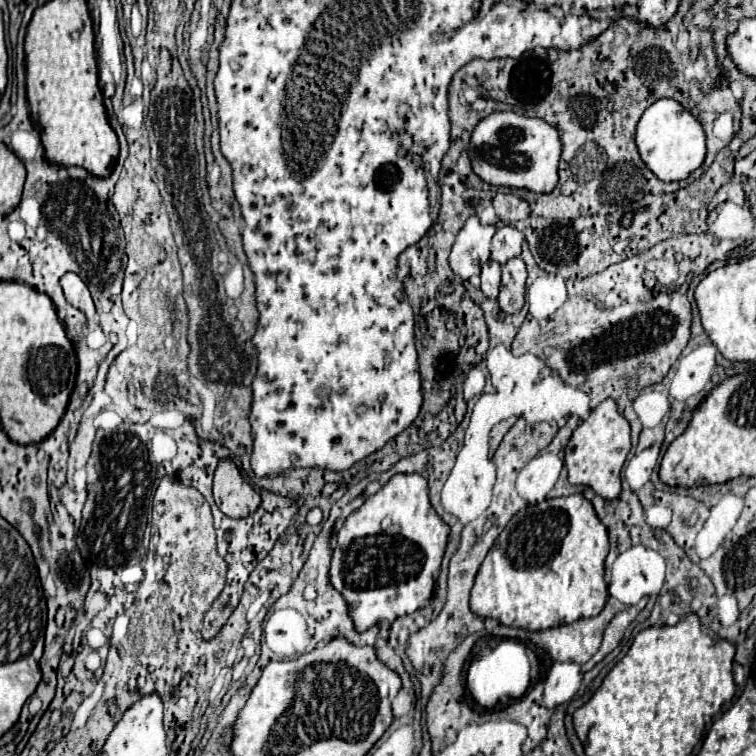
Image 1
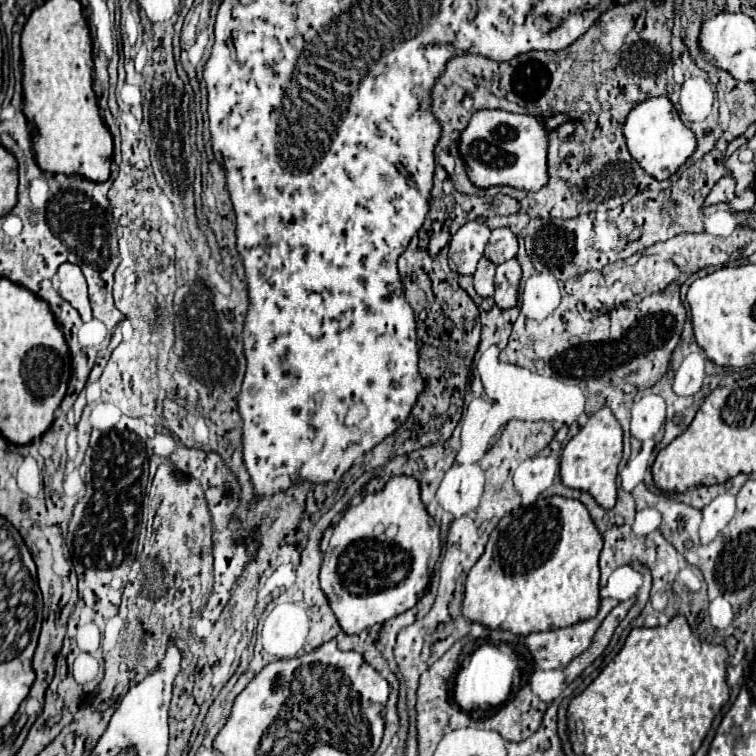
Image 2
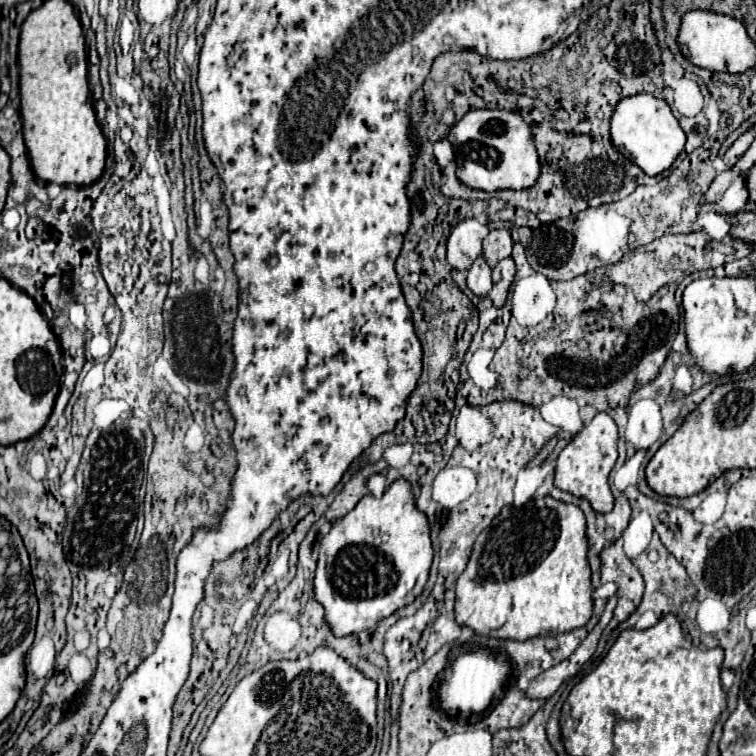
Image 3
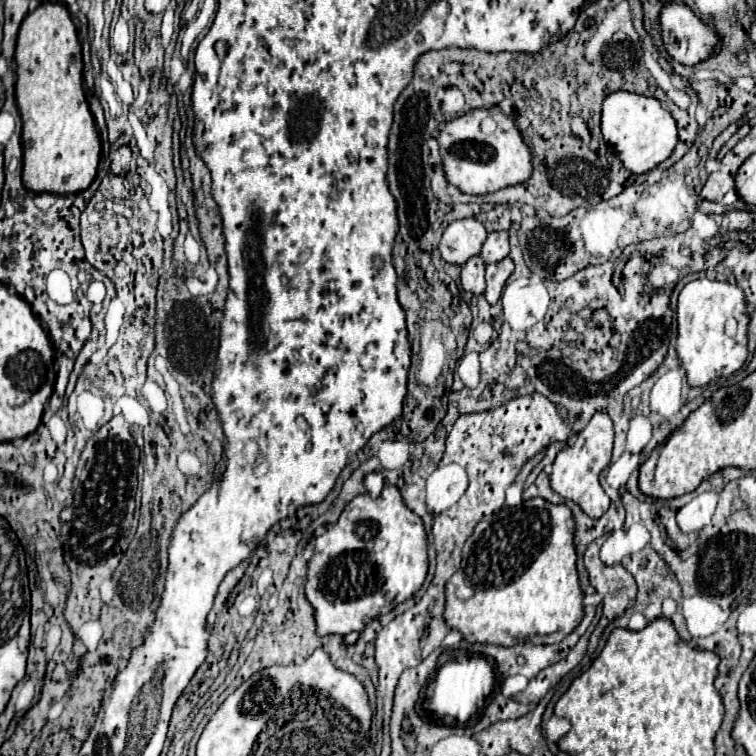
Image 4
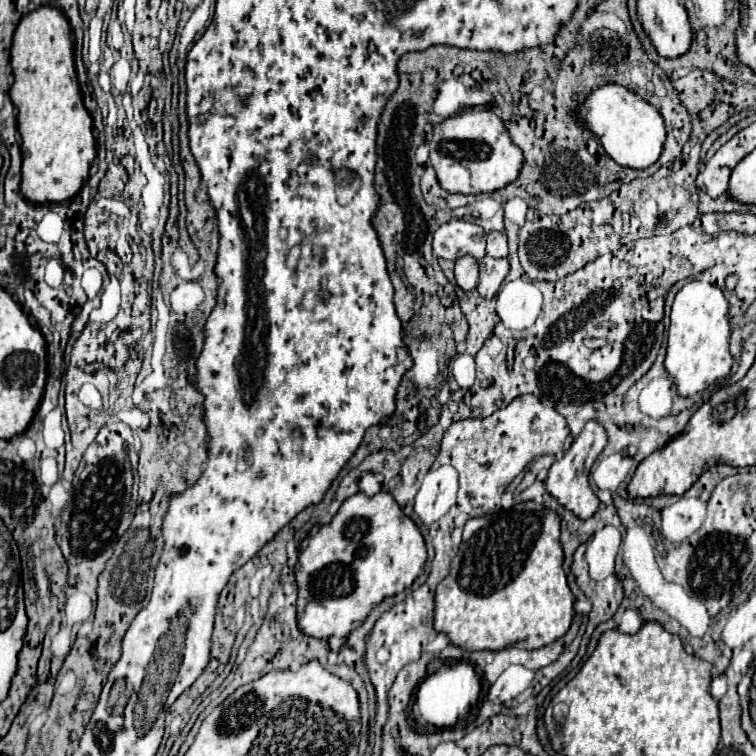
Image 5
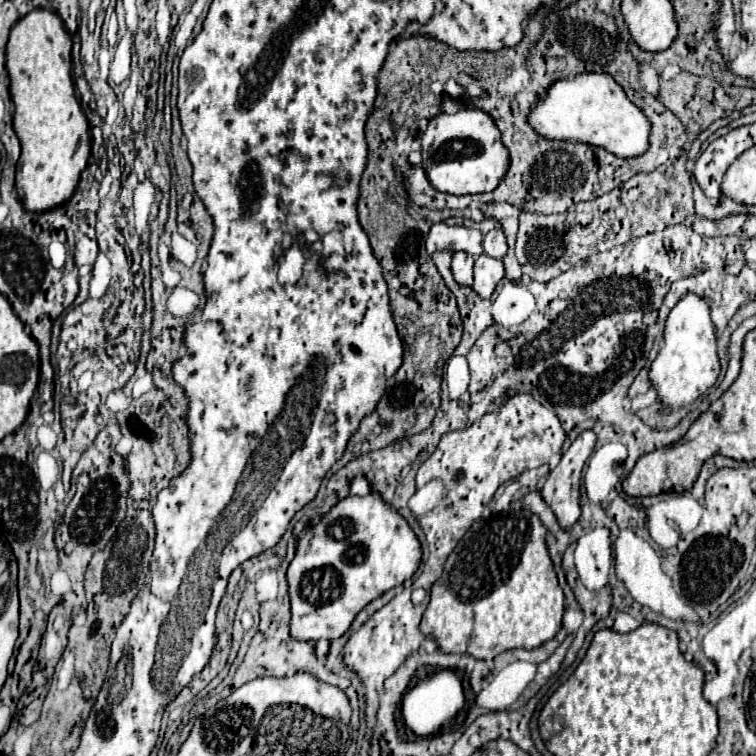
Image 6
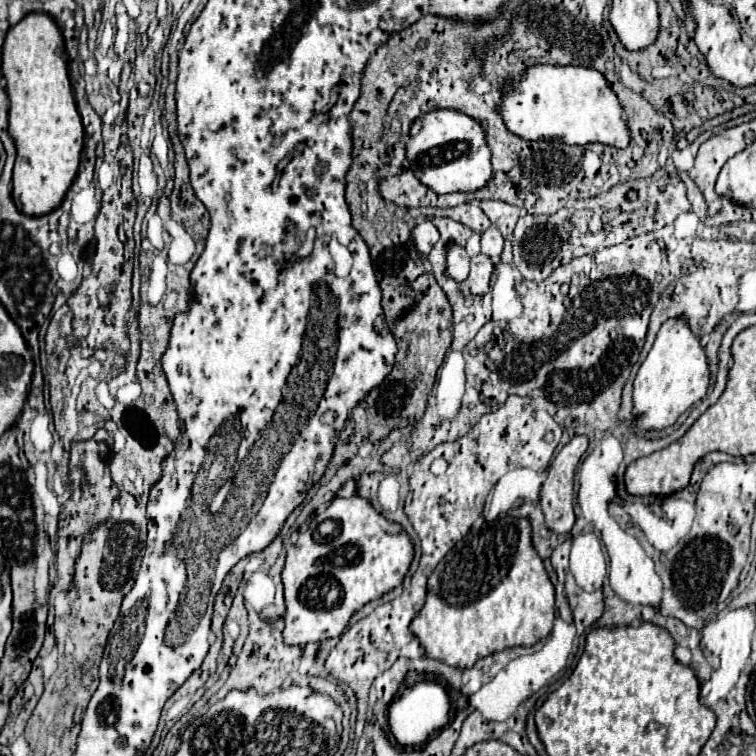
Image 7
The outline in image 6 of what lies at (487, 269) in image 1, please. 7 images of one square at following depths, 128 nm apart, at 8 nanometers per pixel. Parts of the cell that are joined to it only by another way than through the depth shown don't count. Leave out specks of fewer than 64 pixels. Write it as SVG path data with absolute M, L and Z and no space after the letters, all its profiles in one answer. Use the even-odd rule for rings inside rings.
M454 252L452 256L452 274L454 280L462 286L472 286L472 264L474 258L466 252Z

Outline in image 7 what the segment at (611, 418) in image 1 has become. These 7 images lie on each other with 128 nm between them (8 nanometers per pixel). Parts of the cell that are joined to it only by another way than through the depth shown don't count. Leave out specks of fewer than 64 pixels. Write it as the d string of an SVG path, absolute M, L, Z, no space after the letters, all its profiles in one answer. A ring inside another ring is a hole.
M576 436L572 438L560 452L558 456L552 460L550 468L548 468L548 476L540 488L540 508L544 512L544 522L546 528L556 532L556 534L568 534L574 526L574 510L572 510L572 488L574 488L574 470L580 462L580 456L586 452L588 448L588 438L586 436Z

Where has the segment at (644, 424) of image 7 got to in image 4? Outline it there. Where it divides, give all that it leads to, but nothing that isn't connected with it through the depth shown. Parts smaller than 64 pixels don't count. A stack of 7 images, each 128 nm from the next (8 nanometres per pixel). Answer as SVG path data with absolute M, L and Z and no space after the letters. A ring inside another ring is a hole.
M698 278L682 288L676 308L678 322L676 354L692 388L704 386L720 376L730 376L744 366L748 358L746 350L748 320L750 316L746 314L746 300L736 284Z

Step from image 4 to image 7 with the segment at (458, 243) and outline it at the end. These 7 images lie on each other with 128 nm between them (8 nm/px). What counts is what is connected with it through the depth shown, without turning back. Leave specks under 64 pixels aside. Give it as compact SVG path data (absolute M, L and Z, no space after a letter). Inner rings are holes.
M420 220L412 230L410 230L410 240L414 244L414 248L420 252L420 256L426 256L432 246L436 244L438 240L438 232L436 232L436 226L430 222L430 220Z

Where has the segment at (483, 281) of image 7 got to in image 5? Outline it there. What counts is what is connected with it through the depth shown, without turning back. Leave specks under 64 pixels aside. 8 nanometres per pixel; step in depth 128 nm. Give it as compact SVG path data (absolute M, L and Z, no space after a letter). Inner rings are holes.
M484 256L480 260L480 282L476 286L476 290L480 292L480 296L484 296L486 300L492 300L502 284L502 280L508 274L508 260L506 258L490 258Z

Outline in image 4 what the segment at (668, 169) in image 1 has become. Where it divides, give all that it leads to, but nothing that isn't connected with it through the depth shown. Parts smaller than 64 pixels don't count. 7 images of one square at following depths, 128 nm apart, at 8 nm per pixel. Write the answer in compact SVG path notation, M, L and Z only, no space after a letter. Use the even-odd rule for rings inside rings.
M612 92L602 102L602 114L600 114L600 128L604 142L610 146L610 150L620 158L624 168L628 168L632 174L644 174L664 162L676 142L678 142L678 128L672 118L672 114L656 100L632 92Z

